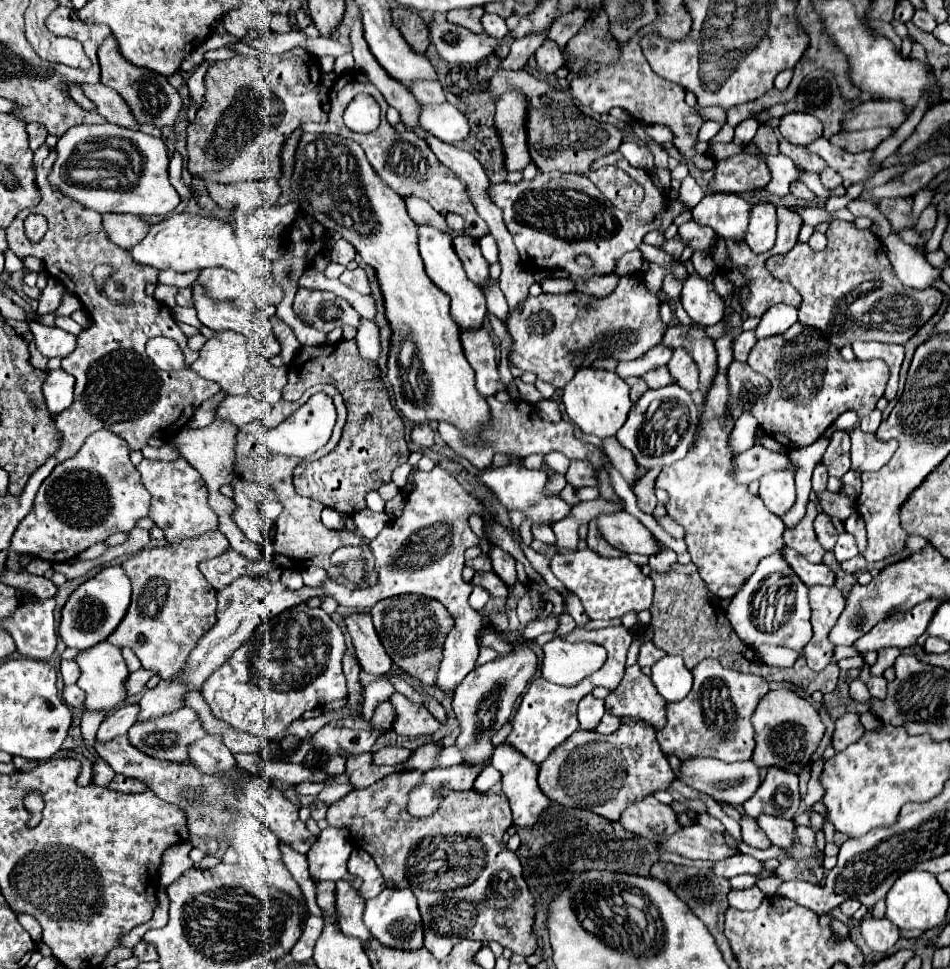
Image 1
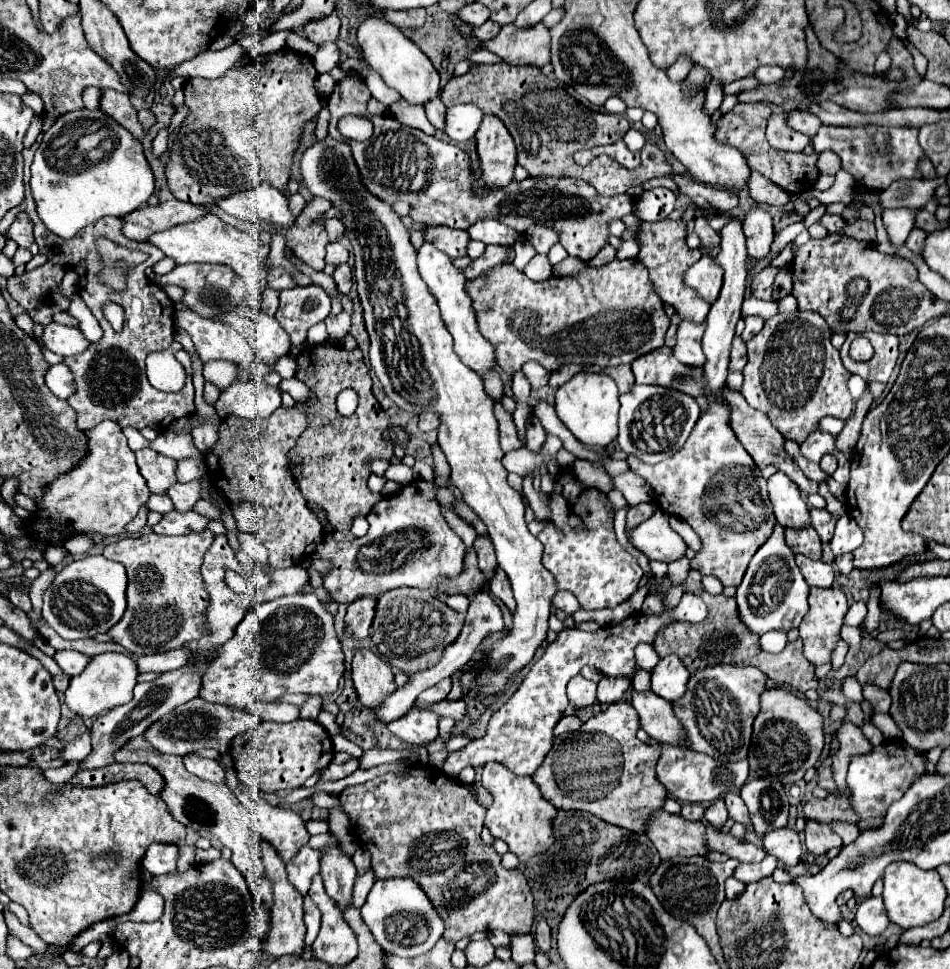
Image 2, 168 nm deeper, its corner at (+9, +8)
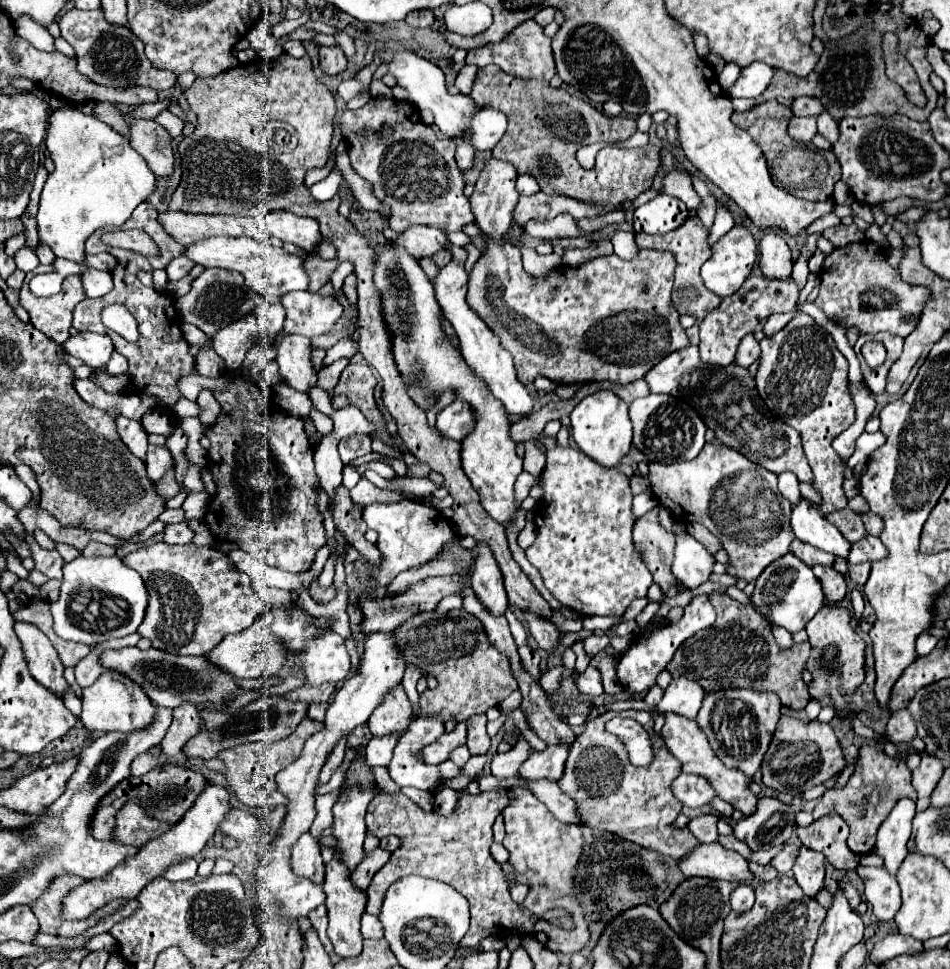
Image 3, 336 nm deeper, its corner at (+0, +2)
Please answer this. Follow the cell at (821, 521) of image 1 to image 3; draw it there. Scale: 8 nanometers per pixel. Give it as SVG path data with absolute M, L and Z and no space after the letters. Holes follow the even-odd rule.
M849 506L835 510L835 512L827 514L825 518L831 524L835 524L841 530L841 534L845 534L845 538L849 538L849 542L859 542L867 536L867 530L863 528L863 522L861 522L861 514L853 512Z

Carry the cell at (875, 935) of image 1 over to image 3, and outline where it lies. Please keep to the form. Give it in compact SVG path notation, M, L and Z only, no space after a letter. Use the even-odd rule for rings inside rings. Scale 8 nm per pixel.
M859 866L857 874L865 878L865 898L873 906L879 922L891 922L901 908L901 892L897 878L887 868Z

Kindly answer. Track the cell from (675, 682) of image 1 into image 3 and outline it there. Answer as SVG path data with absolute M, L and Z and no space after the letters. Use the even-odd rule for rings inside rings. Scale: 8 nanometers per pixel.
M675 678L665 690L665 696L657 708L661 712L673 712L689 720L695 720L703 698L705 698L705 692L697 682L687 678Z

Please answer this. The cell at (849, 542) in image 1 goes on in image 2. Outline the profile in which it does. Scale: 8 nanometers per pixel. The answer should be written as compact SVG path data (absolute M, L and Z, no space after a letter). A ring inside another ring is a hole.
M844 514L836 522L836 530L830 540L830 548L836 556L840 556L840 554L856 550L862 544L862 540L864 540L864 536L862 536L862 530L858 528L858 524L852 520L852 516Z

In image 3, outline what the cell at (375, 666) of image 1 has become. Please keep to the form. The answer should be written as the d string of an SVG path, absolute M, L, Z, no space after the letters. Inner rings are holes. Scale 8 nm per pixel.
M397 686L397 690L389 690L389 698L385 698L379 710L373 712L373 718L369 718L369 730L375 738L379 738L395 732L405 732L411 722L413 706L403 686Z

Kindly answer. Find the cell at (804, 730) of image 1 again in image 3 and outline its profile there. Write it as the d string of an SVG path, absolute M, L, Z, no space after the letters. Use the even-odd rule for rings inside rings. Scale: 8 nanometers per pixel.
M781 716L773 742L763 758L761 774L763 784L775 792L787 792L791 796L801 796L807 788L825 784L829 778L837 776L847 766L841 744L829 724L801 722L793 716Z

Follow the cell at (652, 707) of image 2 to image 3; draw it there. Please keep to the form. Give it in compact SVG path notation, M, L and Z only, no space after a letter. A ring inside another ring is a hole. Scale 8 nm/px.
M667 714L667 720L665 720L665 726L661 730L663 734L663 740L665 740L665 746L669 748L669 752L681 760L683 764L683 772L685 774L697 774L697 776L703 776L709 780L709 784L713 786L713 790L717 792L717 796L725 802L729 802L735 810L741 810L745 816L753 814L755 806L757 806L757 796L751 792L749 784L751 784L751 776L745 776L741 774L741 770L733 770L733 768L727 768L719 758L717 754L713 752L713 748L709 746L709 740L707 736L703 734L703 730L695 724L695 722L689 722L687 718L681 718L677 714Z

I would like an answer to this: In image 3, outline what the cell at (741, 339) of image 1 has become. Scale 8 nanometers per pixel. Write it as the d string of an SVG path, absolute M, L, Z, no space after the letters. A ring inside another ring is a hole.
M787 312L787 314L773 314L773 316L769 316L769 318L767 318L767 322L765 322L763 332L765 332L767 336L777 334L779 330L783 330L783 328L791 322L791 318L793 318L793 316L795 316L795 312Z

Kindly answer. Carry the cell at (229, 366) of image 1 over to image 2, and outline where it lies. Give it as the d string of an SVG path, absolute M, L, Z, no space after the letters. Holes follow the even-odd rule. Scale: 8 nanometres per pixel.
M176 310L174 320L192 336L196 354L204 364L212 360L228 360L236 364L240 372L250 368L254 352L246 338L228 324L222 324L212 318L202 318L192 310Z

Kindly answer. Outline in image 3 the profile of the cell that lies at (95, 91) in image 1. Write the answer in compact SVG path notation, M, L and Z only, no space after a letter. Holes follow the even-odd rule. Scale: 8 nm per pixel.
M133 120L129 128L131 146L145 158L153 174L157 178L171 176L174 170L174 155L169 132L153 120Z

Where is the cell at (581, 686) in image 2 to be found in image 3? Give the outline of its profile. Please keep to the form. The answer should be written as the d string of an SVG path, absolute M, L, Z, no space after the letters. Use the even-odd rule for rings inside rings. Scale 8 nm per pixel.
M587 666L587 670L577 678L577 686L581 694L585 696L599 696L603 694L603 684L601 684L601 674L595 666Z

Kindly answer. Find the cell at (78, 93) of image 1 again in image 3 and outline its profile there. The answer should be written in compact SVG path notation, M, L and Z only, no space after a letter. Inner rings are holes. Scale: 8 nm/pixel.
M101 102L95 106L95 116L103 122L107 122L115 132L119 132L121 136L125 136L127 140L131 140L131 134L129 134L129 126L125 124L121 112L111 104L111 102Z

